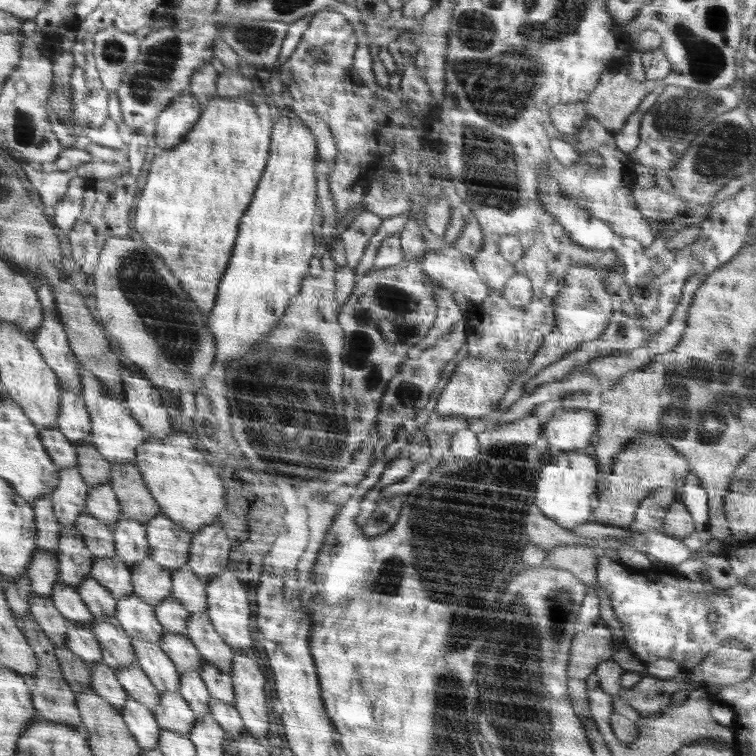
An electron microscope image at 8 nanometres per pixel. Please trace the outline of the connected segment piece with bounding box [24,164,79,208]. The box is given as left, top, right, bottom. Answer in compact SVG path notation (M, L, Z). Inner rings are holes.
M26 164L24 168L50 208L54 208L64 200L72 181L79 176L78 169L65 172L40 172L32 164Z

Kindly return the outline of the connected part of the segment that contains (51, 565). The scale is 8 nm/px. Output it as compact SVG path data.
M38 549L34 555L29 575L35 592L41 597L53 598L54 587L59 580L61 564L59 556L46 549Z

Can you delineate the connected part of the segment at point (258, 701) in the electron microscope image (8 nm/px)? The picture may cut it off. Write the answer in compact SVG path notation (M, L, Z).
M240 651L234 652L230 675L235 694L233 704L245 729L253 737L265 742L269 723L272 721L272 711L266 705L266 680L257 658Z

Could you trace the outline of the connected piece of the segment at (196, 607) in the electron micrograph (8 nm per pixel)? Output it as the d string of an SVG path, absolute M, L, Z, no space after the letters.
M188 565L173 572L173 594L184 604L189 613L207 614L206 582Z

